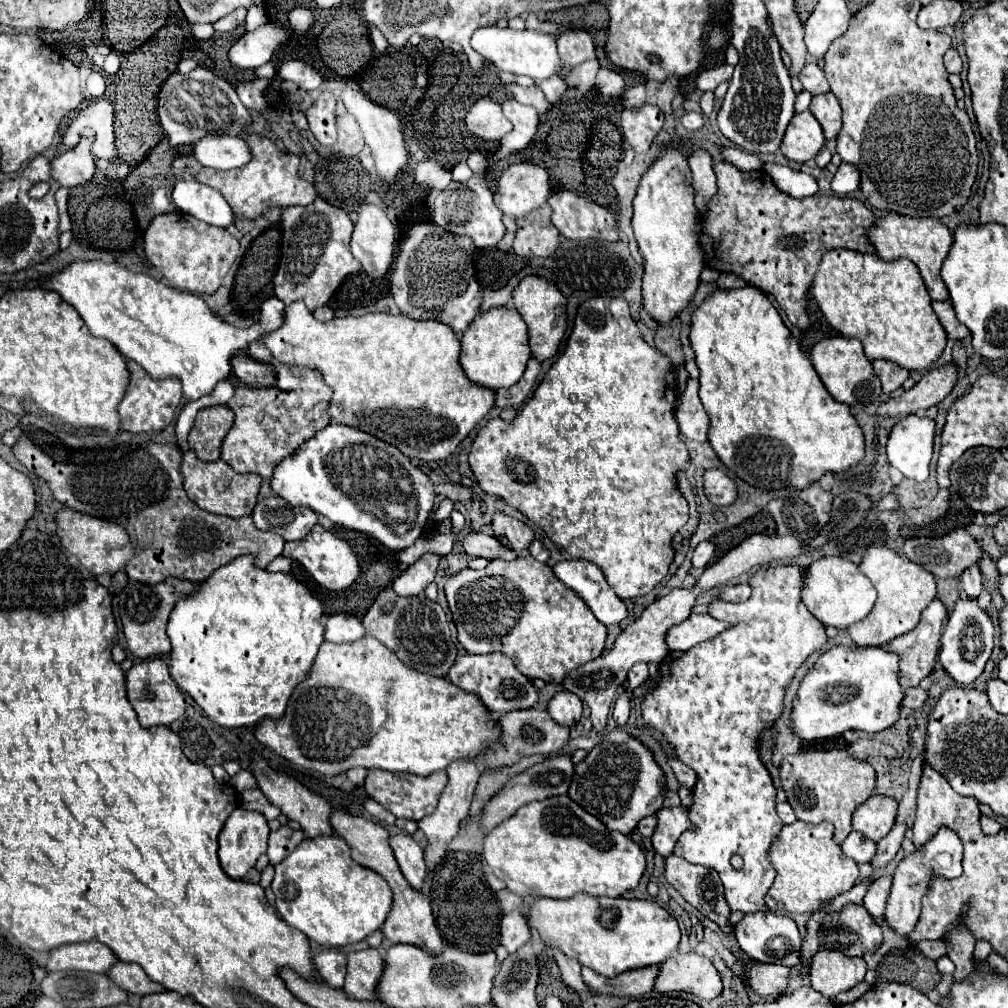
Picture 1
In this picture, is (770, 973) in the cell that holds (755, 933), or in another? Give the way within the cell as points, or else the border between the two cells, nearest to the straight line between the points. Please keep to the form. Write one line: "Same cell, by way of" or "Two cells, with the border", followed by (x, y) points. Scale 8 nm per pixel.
Two cells, with the border (736, 943), (738, 943), (741, 950), (749, 958), (757, 962), (763, 964), (782, 964), (790, 967)

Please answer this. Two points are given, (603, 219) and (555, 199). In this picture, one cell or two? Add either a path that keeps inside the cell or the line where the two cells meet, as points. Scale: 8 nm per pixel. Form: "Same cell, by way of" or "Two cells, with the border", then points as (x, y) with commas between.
Same cell, by way of (578, 205)

